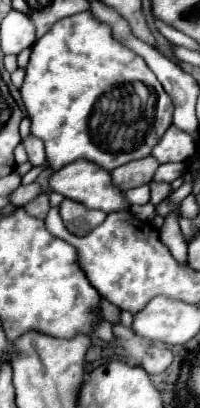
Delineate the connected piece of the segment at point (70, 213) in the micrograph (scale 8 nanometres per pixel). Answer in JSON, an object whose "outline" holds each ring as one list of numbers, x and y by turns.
{"outline":[[70,199,62,201,60,215,64,219,66,229,72,231,74,235,86,235,88,231,92,231,94,227,98,227,106,219,106,213,92,211,88,207,84,207,82,203,70,201]]}

